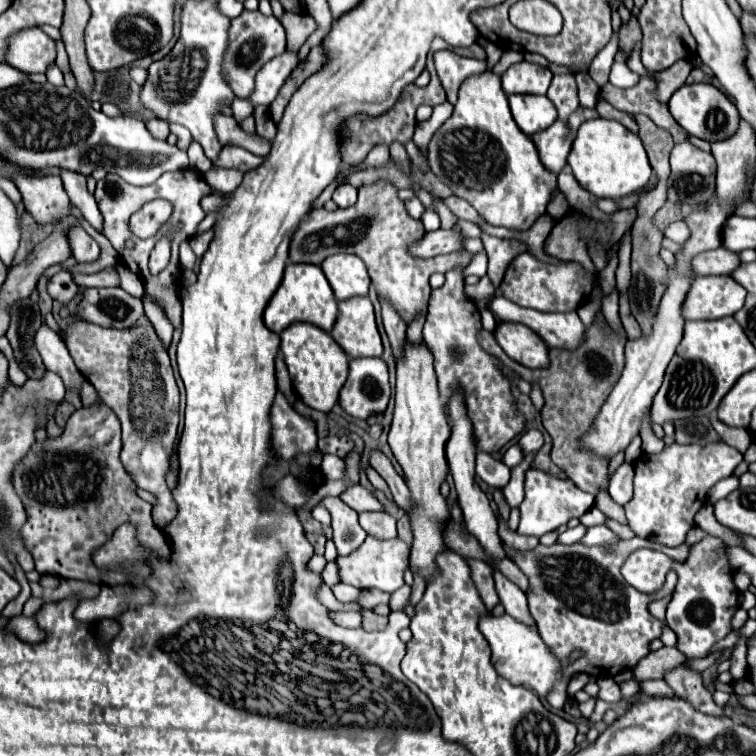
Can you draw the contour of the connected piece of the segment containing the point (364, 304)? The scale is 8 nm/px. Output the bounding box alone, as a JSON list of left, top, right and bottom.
[330,296,382,358]

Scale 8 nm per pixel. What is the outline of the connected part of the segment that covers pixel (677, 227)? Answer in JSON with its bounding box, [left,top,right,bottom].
[666,222,688,244]

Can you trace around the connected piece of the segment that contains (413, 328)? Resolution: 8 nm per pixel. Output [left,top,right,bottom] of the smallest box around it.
[406,316,426,344]

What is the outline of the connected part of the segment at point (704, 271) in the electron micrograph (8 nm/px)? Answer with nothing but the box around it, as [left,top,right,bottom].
[692,248,740,276]

